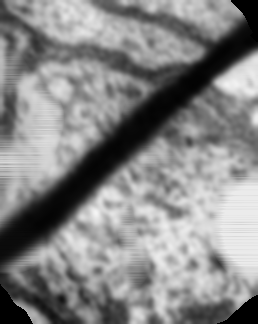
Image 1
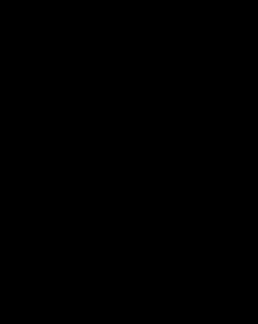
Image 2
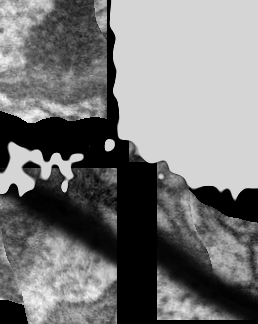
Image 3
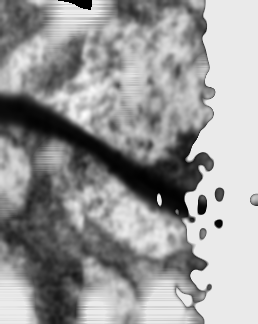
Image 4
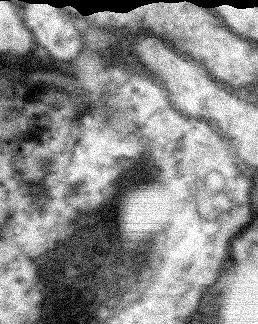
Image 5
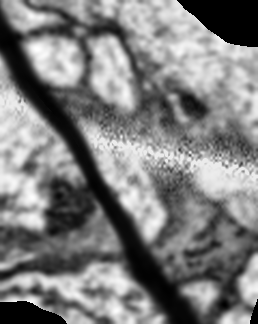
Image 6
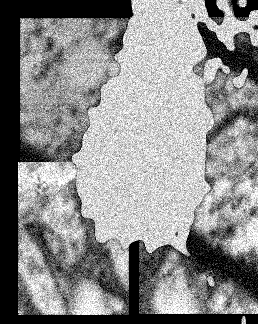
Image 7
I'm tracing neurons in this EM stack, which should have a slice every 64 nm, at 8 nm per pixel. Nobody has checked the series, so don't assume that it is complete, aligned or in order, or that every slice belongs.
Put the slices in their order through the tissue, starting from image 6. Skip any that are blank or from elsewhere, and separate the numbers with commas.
6, 4, 3, 1, 5, 7

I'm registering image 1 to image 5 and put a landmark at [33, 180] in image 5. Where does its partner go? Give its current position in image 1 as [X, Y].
[140, 176]

